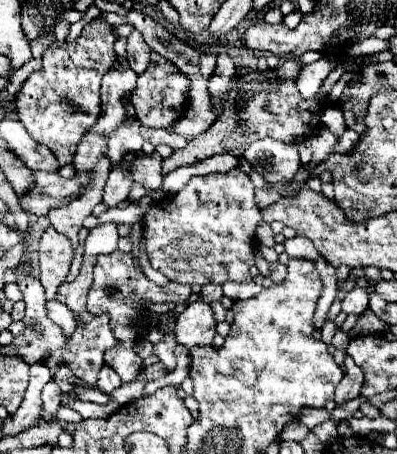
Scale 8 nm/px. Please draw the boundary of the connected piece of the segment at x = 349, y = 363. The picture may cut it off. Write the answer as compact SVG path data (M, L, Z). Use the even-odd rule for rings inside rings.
M349 355L345 357L343 365L345 365L345 375L337 385L335 399L333 399L335 403L345 403L345 401L357 397L363 387L363 369L359 369L359 365L355 365L355 361Z

